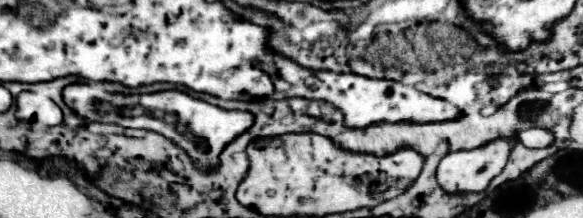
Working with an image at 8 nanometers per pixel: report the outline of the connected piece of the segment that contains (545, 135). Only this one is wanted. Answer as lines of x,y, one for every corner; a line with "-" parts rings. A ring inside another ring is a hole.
542,128
522,130
522,132
518,132
518,136
514,136
514,140
522,142
528,148
544,148
544,146
550,146
554,142
552,134
548,130
542,130

